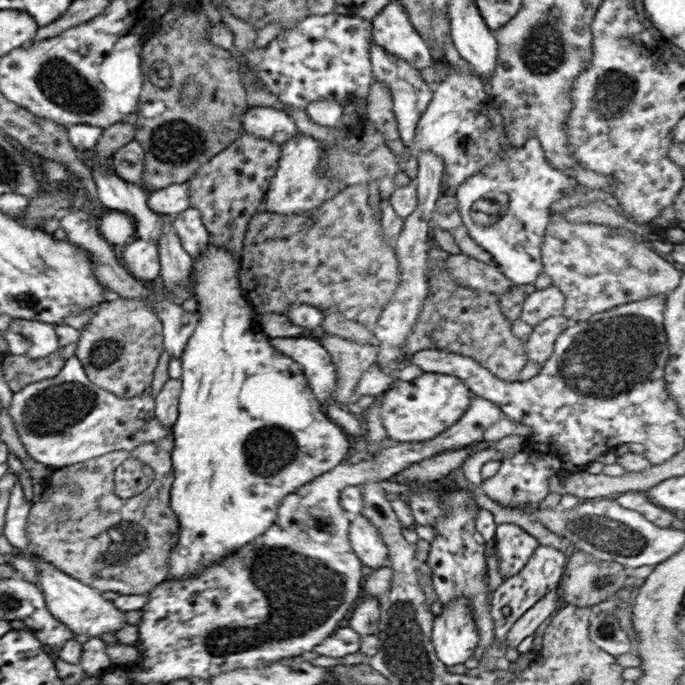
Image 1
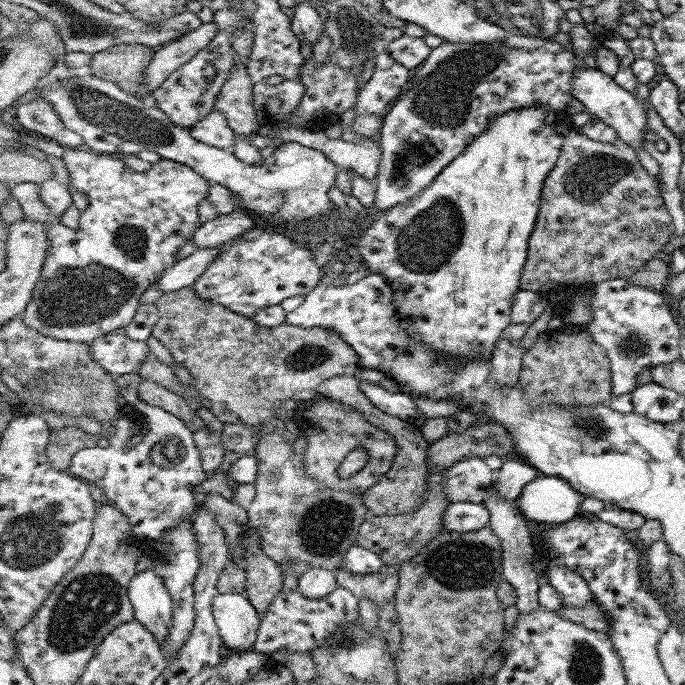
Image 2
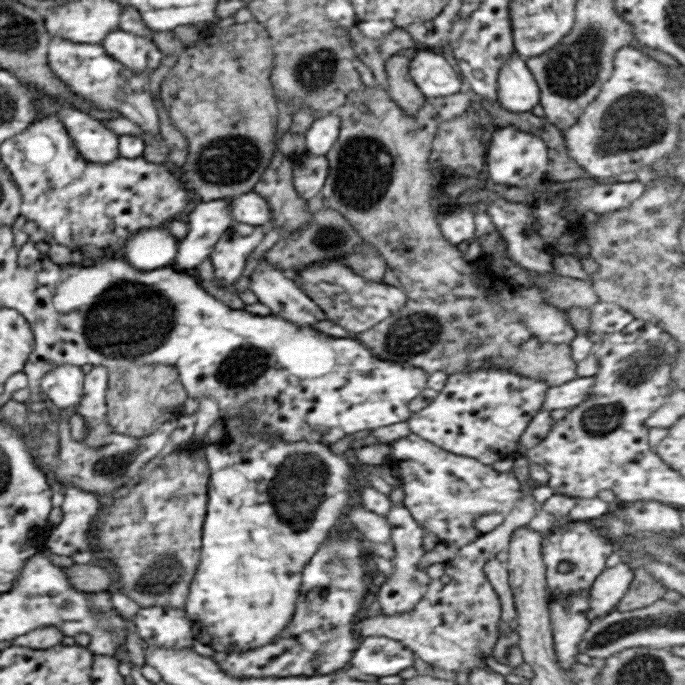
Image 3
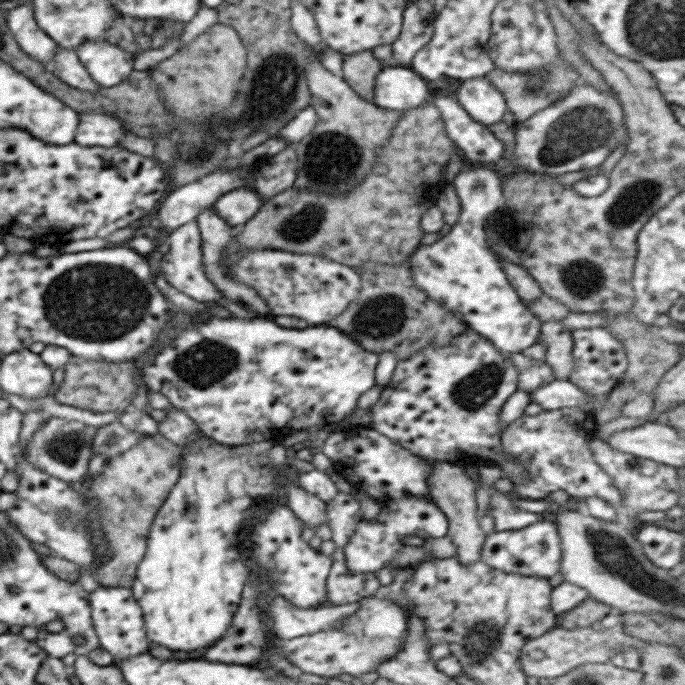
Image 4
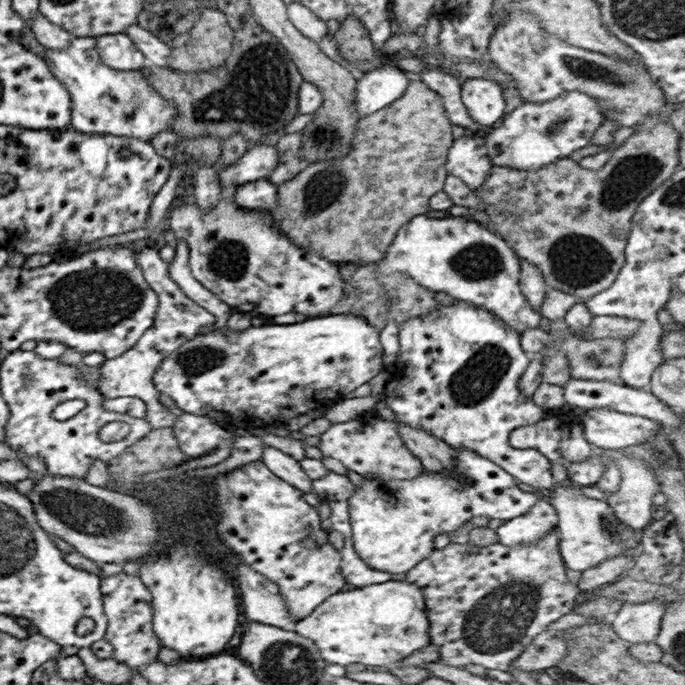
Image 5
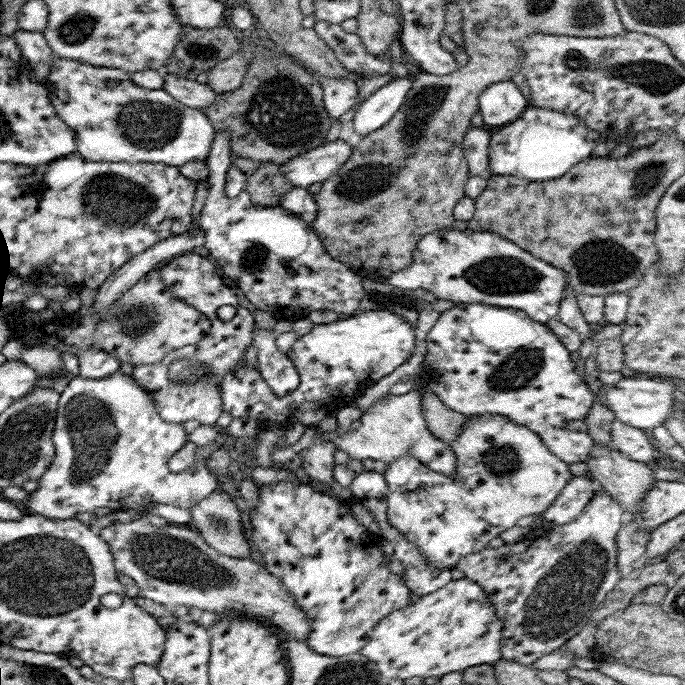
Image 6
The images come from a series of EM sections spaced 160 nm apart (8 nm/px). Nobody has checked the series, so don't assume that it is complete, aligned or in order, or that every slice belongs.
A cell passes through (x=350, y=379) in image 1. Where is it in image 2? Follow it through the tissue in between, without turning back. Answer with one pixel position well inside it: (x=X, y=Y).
(x=303, y=524)

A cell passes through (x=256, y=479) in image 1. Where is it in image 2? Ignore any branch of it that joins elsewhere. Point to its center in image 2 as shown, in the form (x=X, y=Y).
(x=454, y=254)

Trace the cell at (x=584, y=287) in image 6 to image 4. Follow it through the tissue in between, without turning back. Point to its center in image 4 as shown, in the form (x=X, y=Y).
(x=582, y=250)

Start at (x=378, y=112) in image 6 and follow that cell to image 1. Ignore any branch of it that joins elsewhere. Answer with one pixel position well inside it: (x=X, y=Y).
(x=393, y=31)

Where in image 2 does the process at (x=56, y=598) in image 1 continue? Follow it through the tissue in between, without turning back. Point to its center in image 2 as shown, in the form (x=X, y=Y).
(x=601, y=97)

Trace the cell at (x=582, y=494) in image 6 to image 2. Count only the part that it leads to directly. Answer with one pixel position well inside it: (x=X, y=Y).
(x=189, y=92)

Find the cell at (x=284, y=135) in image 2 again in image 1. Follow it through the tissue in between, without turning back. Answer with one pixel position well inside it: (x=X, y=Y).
(x=368, y=544)

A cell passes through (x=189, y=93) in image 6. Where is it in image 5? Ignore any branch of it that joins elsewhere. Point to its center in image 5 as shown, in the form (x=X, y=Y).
(x=158, y=54)

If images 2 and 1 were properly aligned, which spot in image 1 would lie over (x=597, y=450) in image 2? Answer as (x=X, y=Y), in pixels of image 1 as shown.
(x=83, y=289)

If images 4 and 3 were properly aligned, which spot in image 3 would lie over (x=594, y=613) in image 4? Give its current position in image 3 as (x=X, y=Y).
(x=646, y=598)

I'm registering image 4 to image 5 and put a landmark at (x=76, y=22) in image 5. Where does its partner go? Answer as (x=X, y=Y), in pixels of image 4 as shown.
(x=70, y=41)

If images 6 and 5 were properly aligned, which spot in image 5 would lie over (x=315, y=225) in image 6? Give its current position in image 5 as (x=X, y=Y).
(x=288, y=224)

